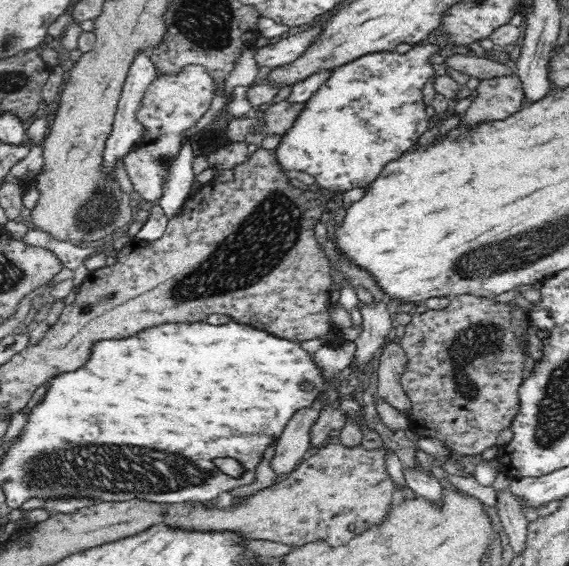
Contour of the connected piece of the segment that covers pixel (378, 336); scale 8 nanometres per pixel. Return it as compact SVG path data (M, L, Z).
M375 300L361 308L363 319L362 331L355 339L356 351L352 370L364 373L364 367L374 360L374 353L381 351L381 347L388 341L394 340L392 327L393 314L388 312L388 306Z

